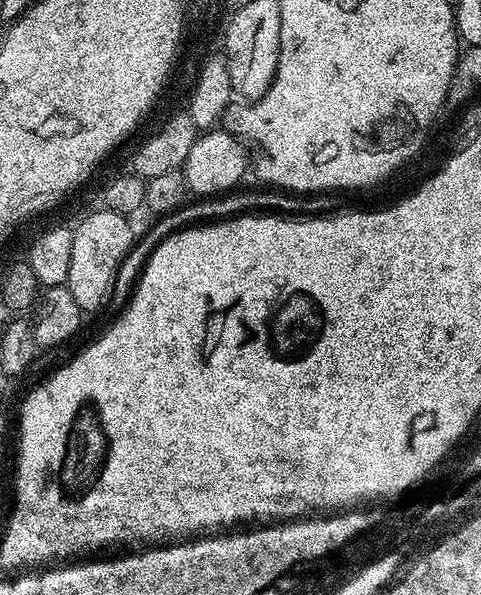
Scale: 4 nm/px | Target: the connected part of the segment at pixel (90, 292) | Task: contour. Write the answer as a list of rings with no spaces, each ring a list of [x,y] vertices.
[[[106,207],[100,212],[92,212],[76,225],[74,247],[70,250],[70,274],[66,287],[74,294],[74,302],[78,302],[81,313],[96,312],[107,305],[112,296],[115,279],[118,278],[119,267],[134,245],[132,238],[132,220]]]

